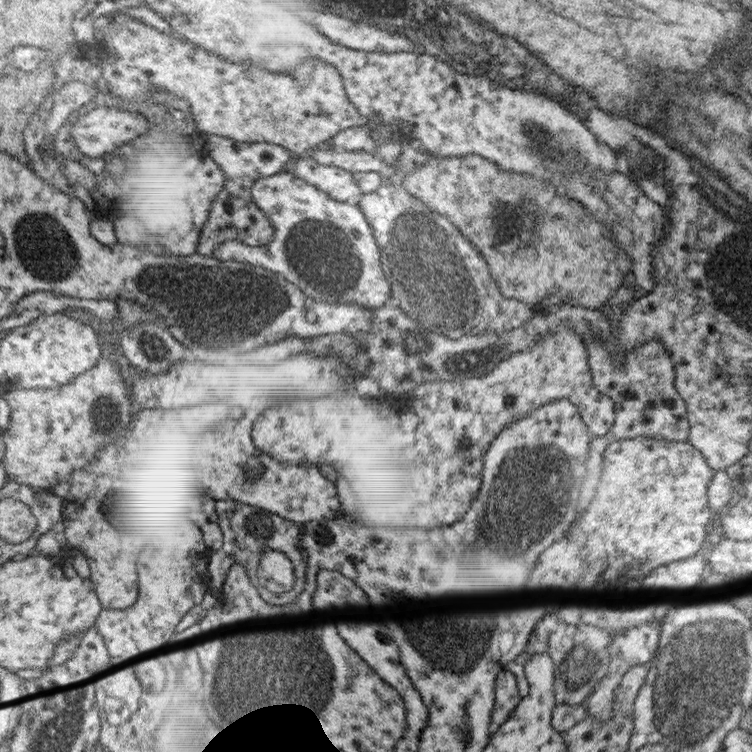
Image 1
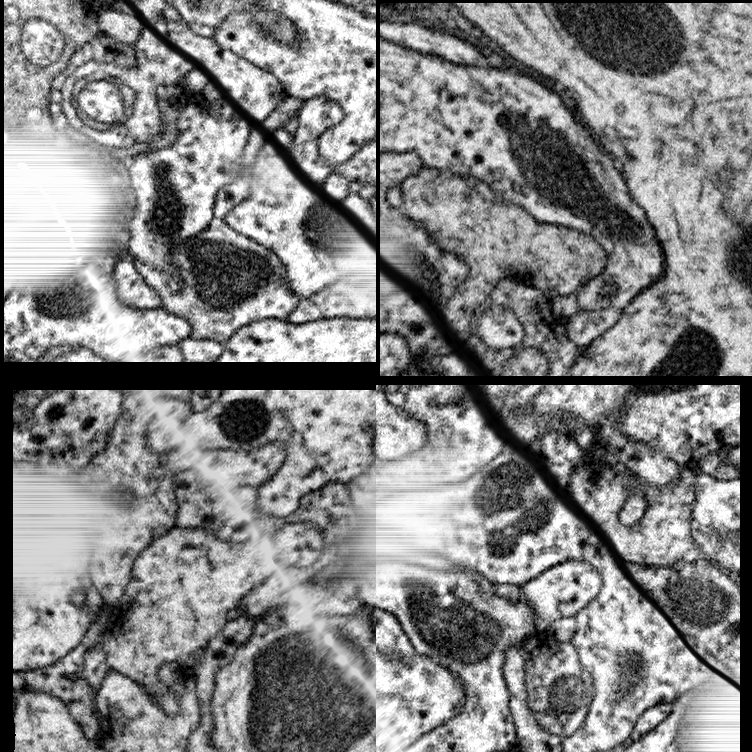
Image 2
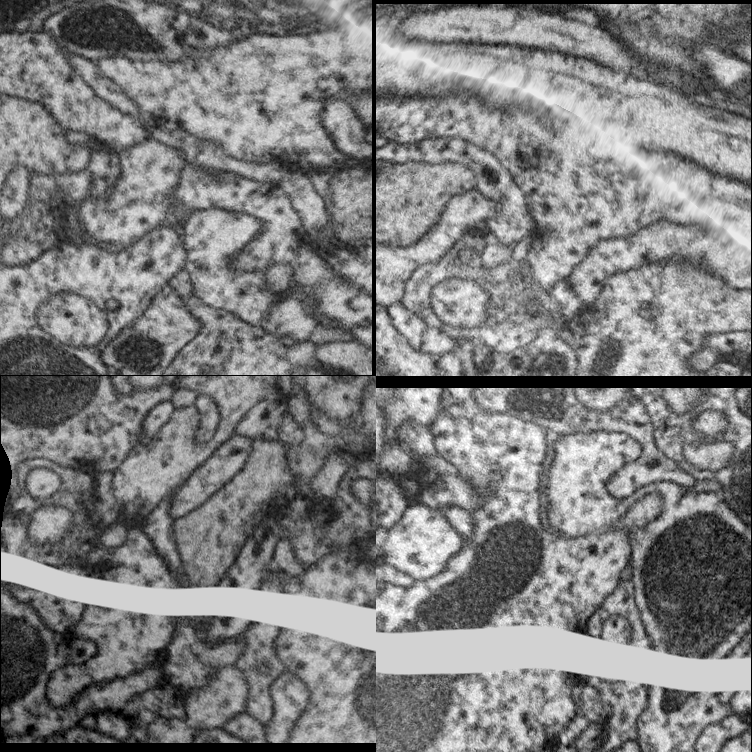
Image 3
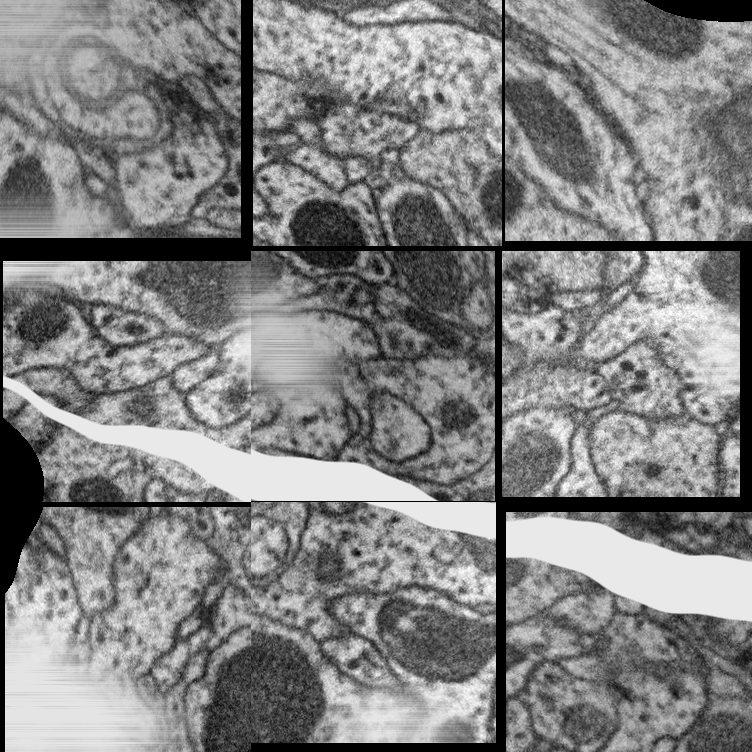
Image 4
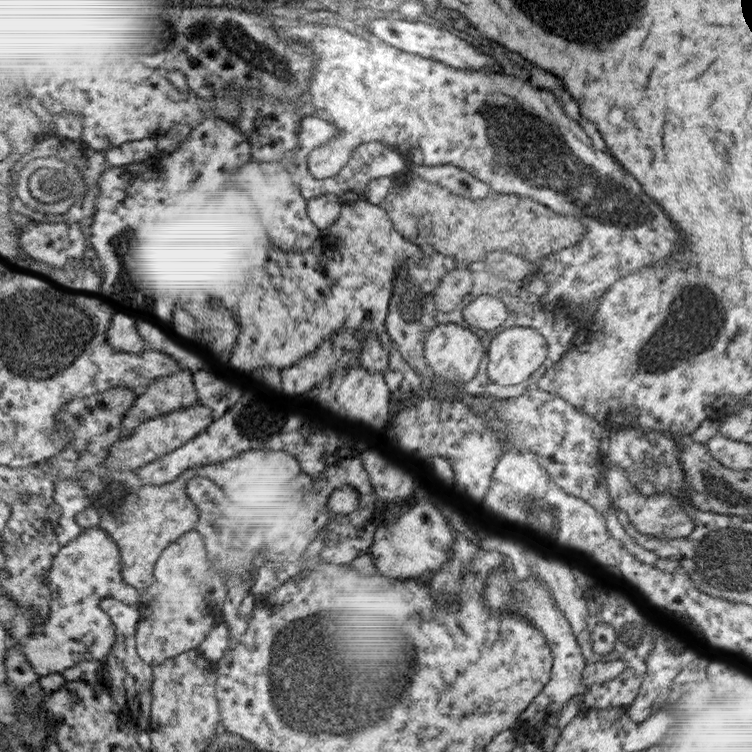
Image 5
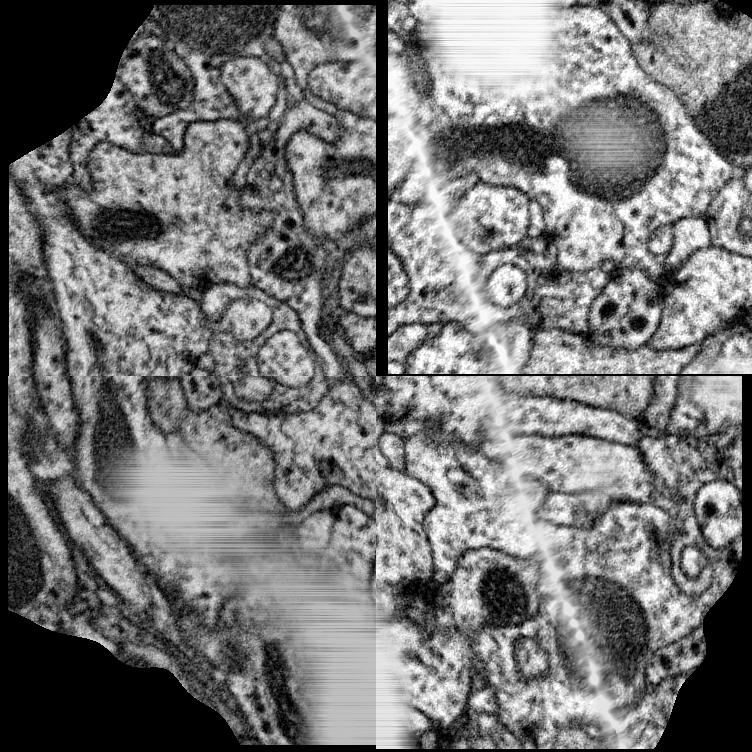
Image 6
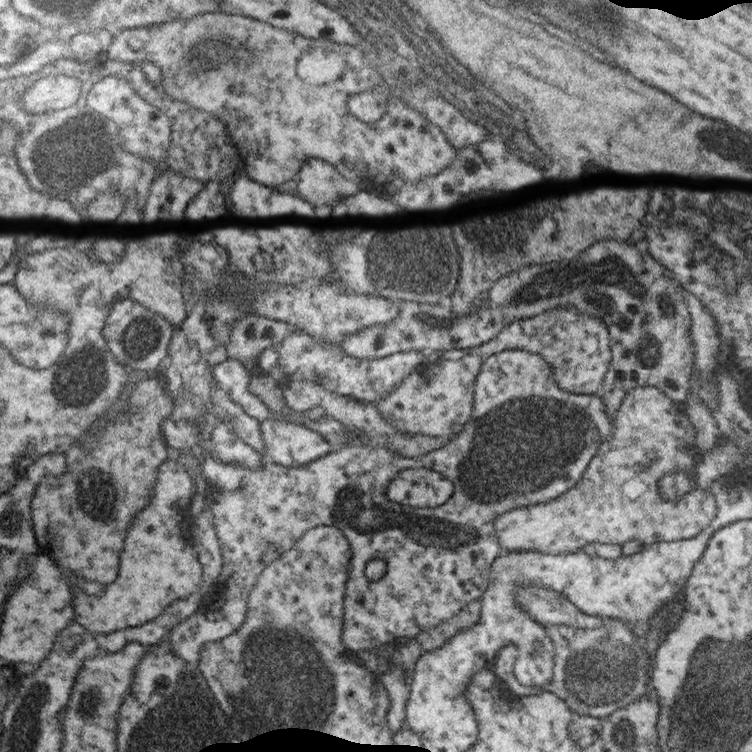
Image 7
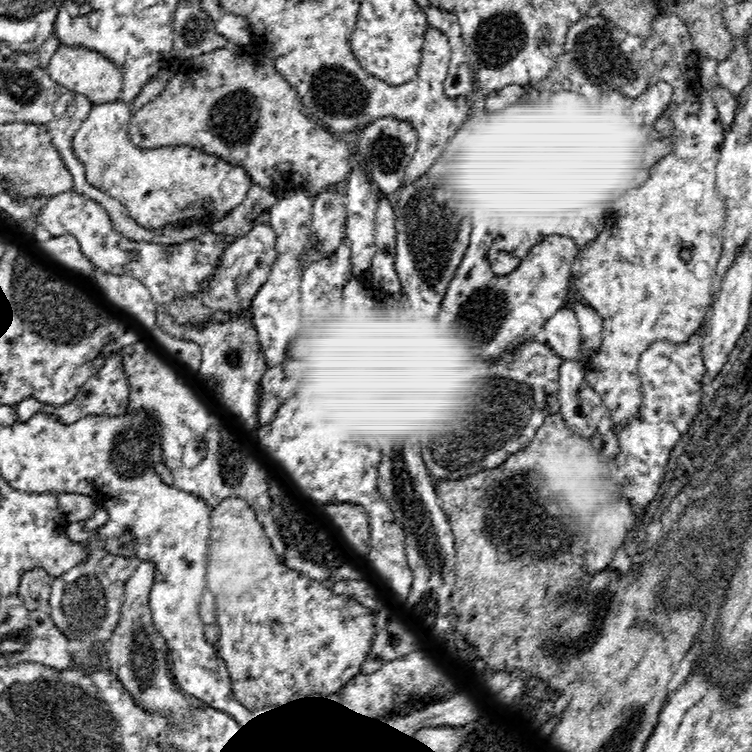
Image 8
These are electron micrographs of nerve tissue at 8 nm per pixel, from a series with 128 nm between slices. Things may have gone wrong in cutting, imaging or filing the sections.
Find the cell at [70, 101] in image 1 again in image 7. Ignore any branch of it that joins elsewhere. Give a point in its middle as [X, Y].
[246, 72]

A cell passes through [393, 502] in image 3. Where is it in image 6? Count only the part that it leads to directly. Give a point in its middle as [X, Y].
[558, 299]

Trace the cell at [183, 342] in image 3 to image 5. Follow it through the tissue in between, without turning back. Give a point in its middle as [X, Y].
[147, 209]

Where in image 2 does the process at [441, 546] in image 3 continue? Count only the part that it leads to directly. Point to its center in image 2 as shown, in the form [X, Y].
[446, 617]

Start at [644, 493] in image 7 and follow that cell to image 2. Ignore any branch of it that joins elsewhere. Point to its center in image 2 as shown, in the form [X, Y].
[661, 536]

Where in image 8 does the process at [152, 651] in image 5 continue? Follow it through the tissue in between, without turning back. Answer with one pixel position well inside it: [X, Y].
[162, 186]

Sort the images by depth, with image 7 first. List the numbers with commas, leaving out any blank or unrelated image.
7, 8, 1, 4, 2, 5, 6, 3

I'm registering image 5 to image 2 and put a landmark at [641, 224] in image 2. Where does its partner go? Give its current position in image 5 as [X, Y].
[619, 188]

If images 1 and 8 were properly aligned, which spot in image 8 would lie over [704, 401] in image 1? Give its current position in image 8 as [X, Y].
[402, 686]

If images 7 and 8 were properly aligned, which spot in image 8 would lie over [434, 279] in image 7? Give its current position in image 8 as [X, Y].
[443, 442]

